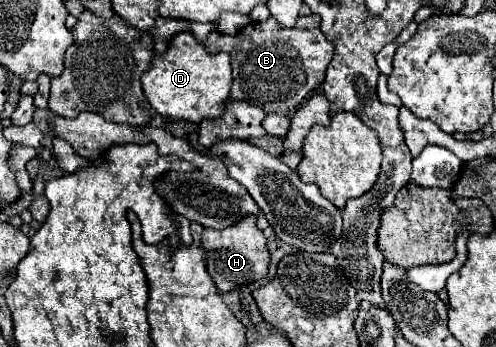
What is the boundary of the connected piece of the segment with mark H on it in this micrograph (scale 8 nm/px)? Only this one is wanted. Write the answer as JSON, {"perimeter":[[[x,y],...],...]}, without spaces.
{"perimeter":[[[247,215],[237,225],[227,229],[203,229],[201,245],[207,251],[207,269],[213,277],[217,289],[221,293],[231,291],[235,287],[253,283],[257,279],[263,279],[267,275],[269,265],[269,251],[267,251],[267,239],[265,235],[255,227],[255,217]]]}

